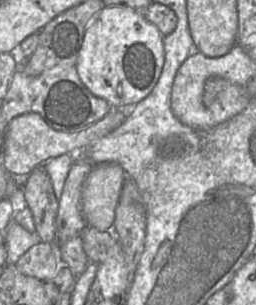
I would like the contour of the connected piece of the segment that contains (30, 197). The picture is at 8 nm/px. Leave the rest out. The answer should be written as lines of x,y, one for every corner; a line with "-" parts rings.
40,165
25,178
25,203
32,212
36,234
40,241
56,244
56,216
58,199
56,198
50,177

